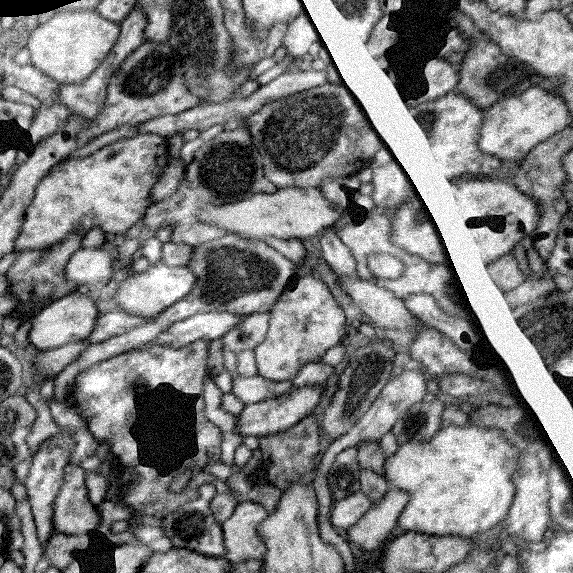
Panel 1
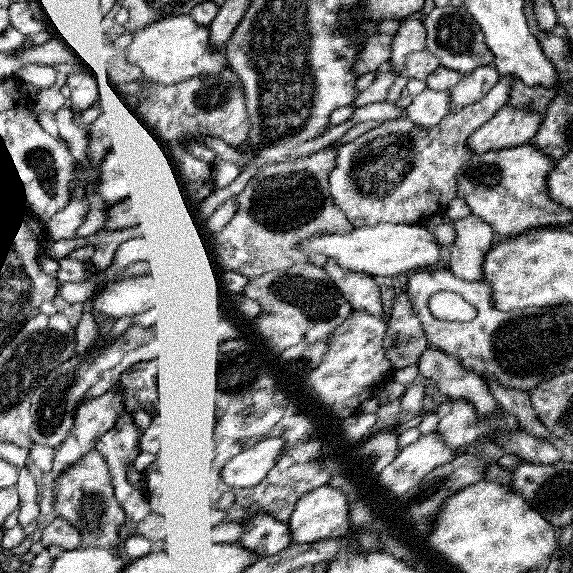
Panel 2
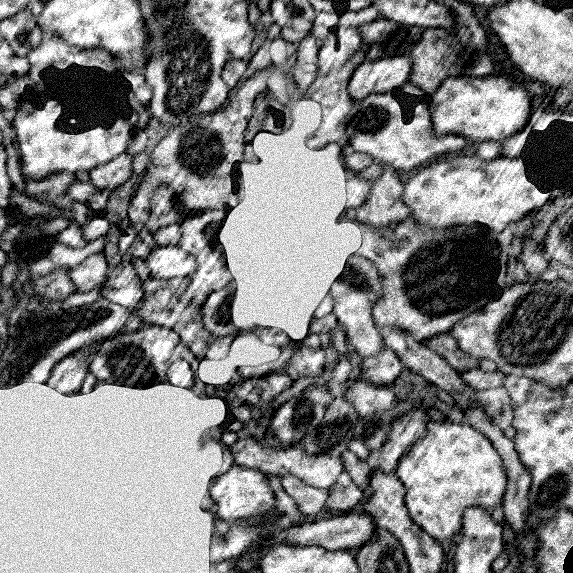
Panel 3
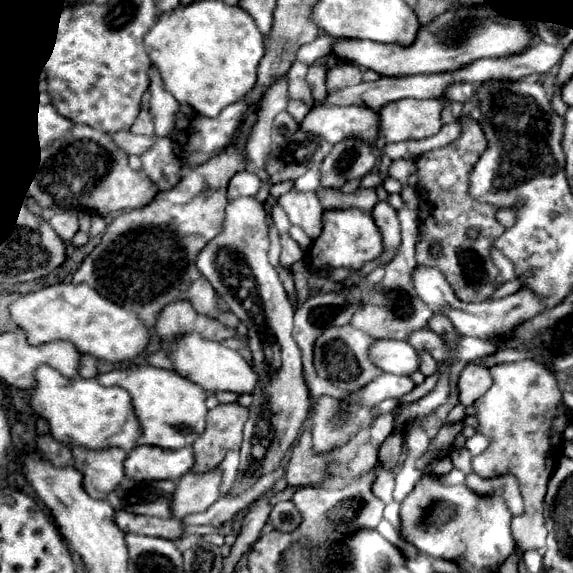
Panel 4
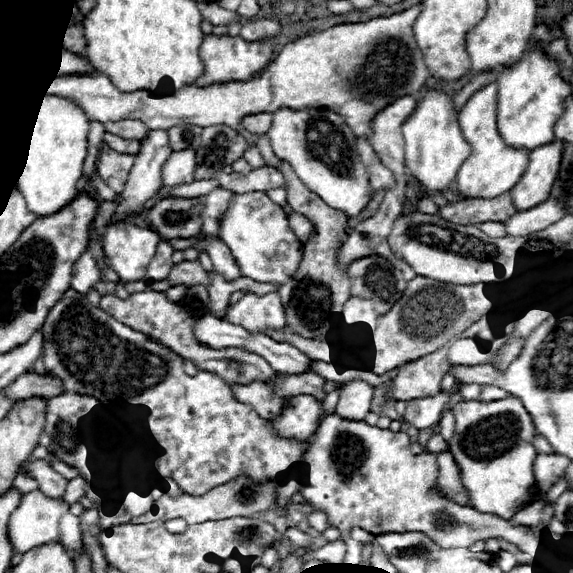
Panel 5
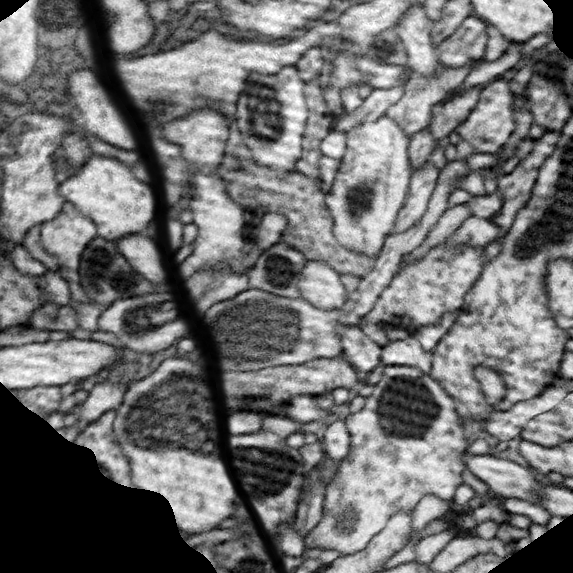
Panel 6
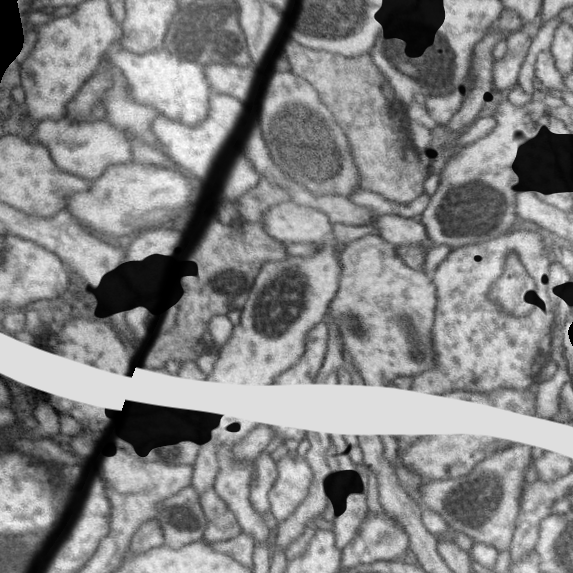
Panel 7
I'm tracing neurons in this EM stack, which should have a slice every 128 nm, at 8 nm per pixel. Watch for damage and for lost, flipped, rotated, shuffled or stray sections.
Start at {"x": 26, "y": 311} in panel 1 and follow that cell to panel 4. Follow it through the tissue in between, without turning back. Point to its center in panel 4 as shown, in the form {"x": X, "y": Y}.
{"x": 506, "y": 484}

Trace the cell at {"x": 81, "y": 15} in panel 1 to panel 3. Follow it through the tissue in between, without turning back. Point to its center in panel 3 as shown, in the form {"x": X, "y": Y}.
{"x": 86, "y": 17}

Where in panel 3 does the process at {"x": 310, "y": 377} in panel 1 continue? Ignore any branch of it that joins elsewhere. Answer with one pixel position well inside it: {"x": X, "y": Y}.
{"x": 306, "y": 362}

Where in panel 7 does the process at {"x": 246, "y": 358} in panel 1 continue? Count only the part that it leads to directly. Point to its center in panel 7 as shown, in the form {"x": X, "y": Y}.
{"x": 249, "y": 447}

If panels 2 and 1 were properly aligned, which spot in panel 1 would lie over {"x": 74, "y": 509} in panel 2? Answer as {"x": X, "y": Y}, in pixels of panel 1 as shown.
{"x": 55, "y": 528}

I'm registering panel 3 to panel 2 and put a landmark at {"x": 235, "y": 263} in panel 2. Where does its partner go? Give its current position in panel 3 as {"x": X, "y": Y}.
{"x": 158, "y": 212}

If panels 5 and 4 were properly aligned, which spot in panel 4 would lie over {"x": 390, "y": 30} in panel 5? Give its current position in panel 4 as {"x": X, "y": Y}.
{"x": 101, "y": 267}

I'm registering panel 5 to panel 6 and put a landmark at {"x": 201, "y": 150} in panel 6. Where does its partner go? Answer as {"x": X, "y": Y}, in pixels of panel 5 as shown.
{"x": 383, "y": 131}

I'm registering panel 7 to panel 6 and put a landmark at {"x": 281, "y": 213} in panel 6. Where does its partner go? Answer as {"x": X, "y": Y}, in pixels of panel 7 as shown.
{"x": 224, "y": 233}

